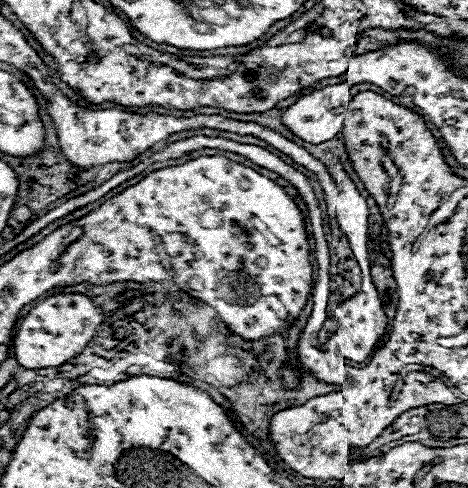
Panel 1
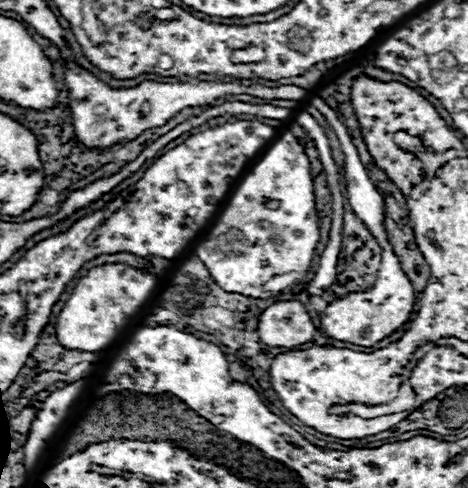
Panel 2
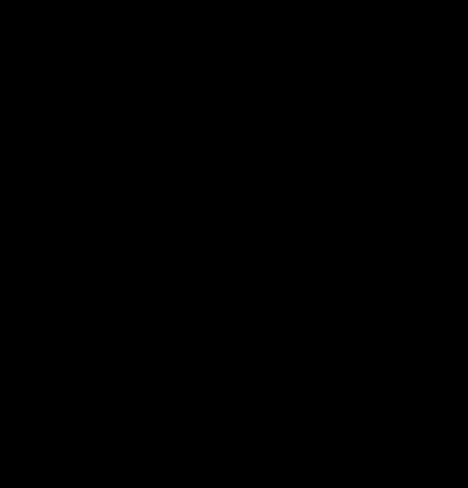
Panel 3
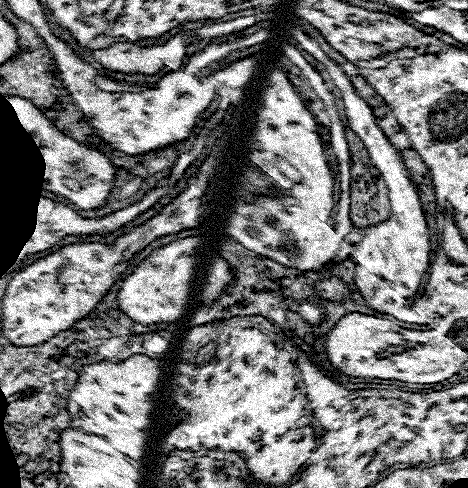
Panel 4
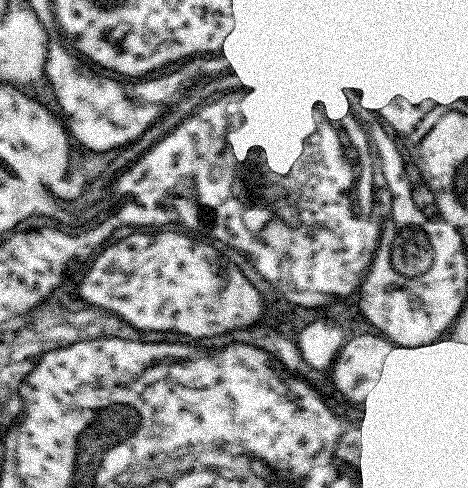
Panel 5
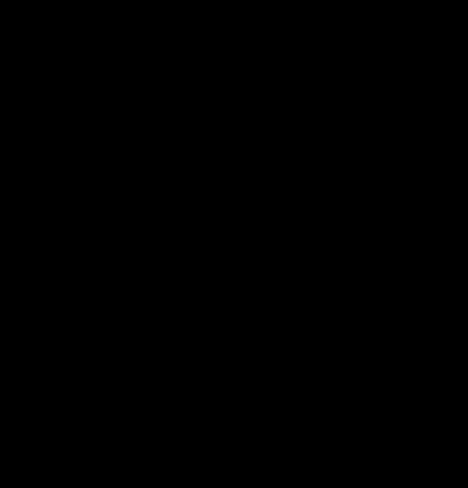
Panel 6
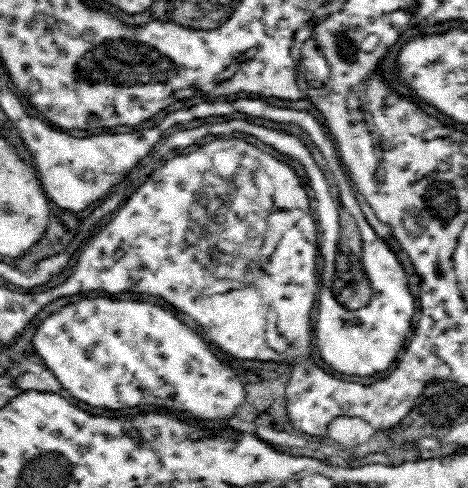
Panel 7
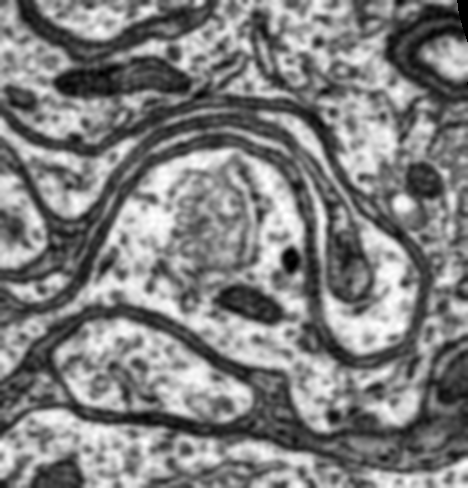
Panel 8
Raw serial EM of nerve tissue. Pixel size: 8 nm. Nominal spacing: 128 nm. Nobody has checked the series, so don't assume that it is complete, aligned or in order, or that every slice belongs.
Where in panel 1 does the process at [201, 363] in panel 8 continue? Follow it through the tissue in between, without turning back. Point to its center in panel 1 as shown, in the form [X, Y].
[57, 330]

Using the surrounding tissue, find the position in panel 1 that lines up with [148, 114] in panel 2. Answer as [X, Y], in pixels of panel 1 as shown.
[118, 146]

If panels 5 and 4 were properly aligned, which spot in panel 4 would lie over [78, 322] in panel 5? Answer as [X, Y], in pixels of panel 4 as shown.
[125, 336]

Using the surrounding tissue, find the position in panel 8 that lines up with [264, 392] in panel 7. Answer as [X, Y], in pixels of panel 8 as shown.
[270, 387]

